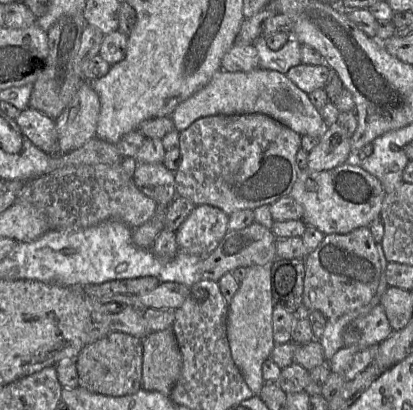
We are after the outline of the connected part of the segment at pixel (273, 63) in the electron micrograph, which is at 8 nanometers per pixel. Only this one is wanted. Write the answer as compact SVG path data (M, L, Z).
M259 37L253 43L259 56L259 68L275 70L286 74L288 70L301 63L302 44L290 38L279 50L272 51L266 45L265 37Z

